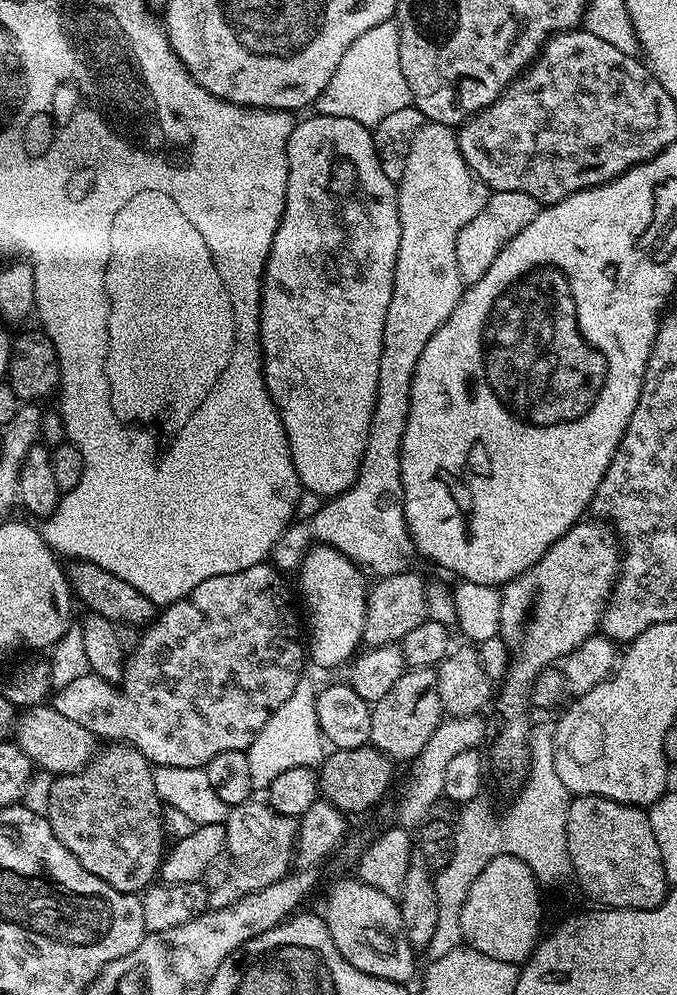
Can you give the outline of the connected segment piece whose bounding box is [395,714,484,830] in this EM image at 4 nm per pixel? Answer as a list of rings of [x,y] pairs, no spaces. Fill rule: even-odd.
[[[475,714],[473,716],[453,716],[445,719],[430,734],[430,742],[422,746],[416,759],[411,761],[408,772],[408,781],[404,784],[404,789],[400,792],[400,801],[396,804],[395,823],[402,828],[409,830],[417,829],[429,817],[429,812],[436,803],[441,803],[444,794],[444,776],[446,766],[457,754],[462,754],[462,750],[471,748],[479,749],[480,743],[484,740],[484,716]]]

